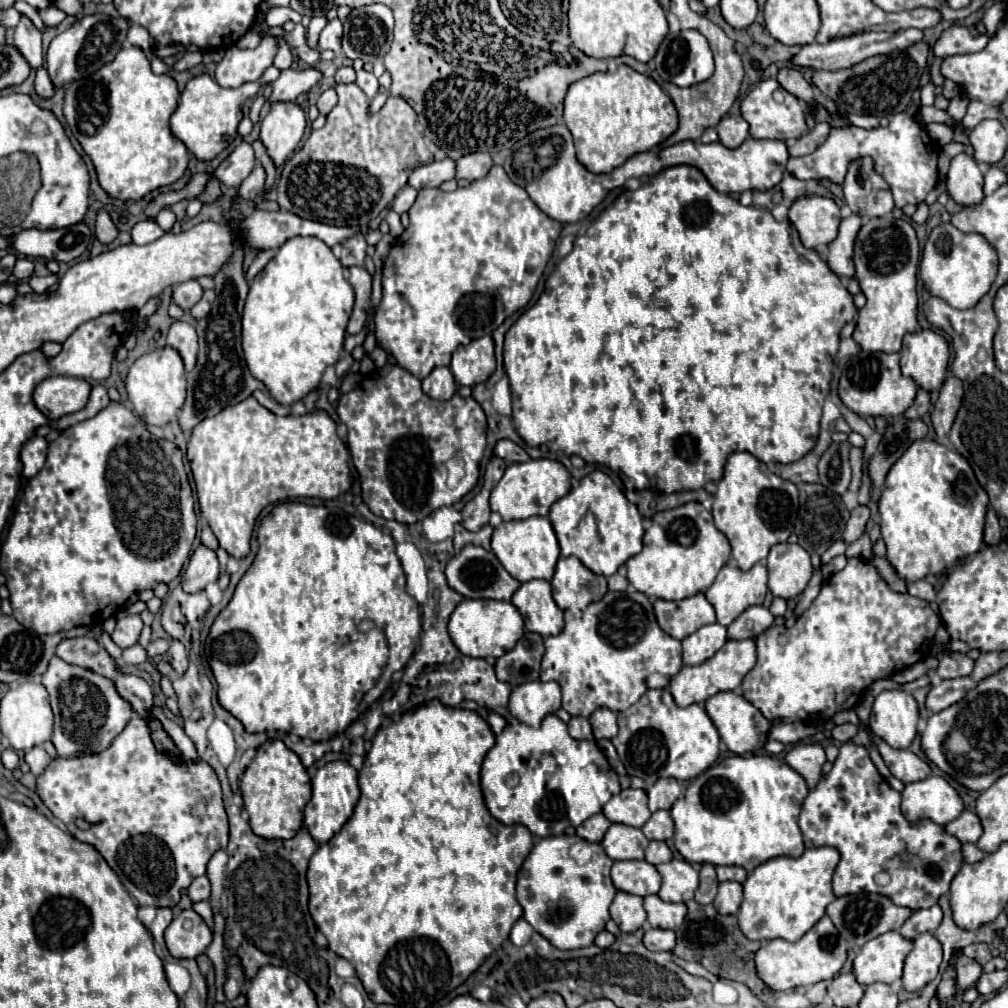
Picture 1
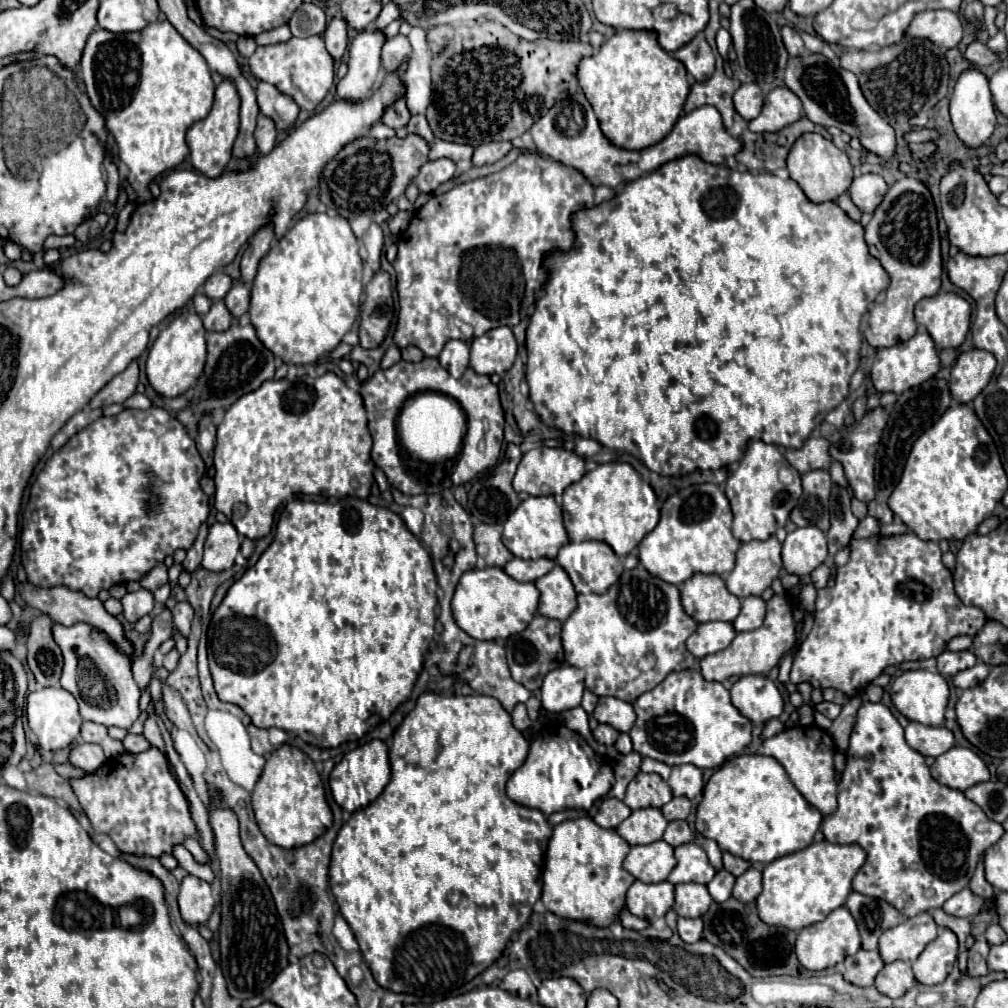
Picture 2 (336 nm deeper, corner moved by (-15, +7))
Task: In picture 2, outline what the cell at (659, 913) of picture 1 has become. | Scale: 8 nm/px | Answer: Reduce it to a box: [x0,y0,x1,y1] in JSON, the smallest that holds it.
[674,883,712,917]

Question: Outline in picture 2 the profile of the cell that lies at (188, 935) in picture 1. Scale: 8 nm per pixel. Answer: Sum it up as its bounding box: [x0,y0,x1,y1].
[178,877,216,927]

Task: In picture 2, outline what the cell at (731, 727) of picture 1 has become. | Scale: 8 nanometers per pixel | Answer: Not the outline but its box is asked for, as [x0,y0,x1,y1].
[730,675,782,725]

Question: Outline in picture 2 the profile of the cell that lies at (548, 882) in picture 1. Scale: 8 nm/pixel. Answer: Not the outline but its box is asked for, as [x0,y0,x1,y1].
[542,817,634,925]

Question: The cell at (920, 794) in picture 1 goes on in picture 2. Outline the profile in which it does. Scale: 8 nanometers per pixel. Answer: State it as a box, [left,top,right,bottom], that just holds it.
[930,747,990,791]

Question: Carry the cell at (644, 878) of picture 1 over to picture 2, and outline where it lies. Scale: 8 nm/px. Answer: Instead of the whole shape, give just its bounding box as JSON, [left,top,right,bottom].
[624,841,674,883]

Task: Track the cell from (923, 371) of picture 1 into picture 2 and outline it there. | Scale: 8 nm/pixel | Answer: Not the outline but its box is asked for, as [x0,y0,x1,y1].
[916,293,970,349]

